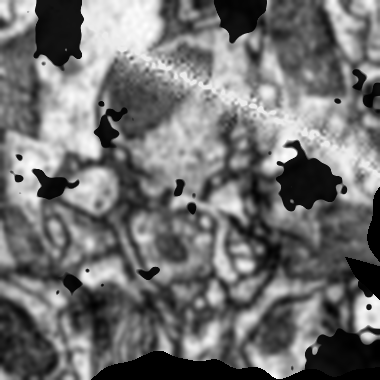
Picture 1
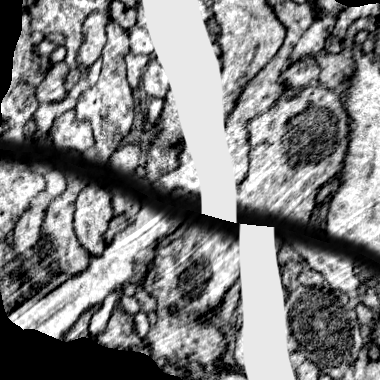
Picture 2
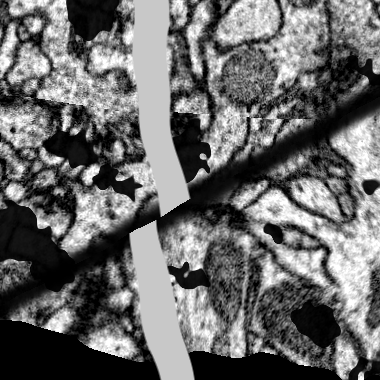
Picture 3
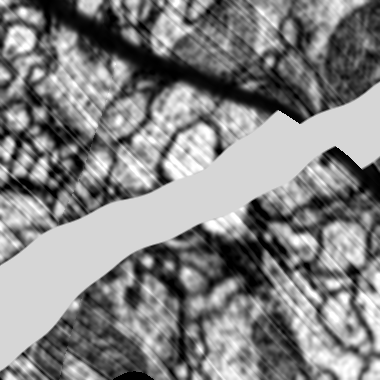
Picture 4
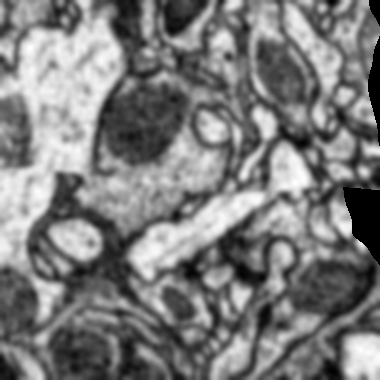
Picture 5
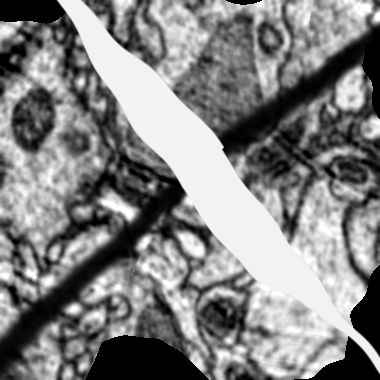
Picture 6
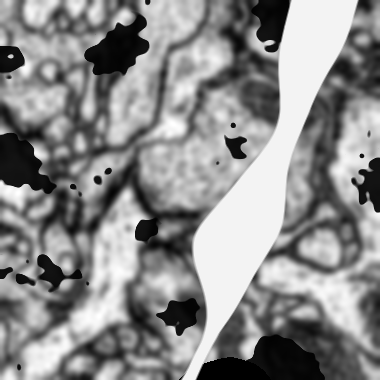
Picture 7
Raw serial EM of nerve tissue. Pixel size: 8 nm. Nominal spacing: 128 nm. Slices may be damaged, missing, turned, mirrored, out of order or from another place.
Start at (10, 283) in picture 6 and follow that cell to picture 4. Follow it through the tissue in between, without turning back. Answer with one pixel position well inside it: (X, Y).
(38, 177)

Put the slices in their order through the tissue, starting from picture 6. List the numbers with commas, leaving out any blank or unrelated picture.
6, 4, 3, 7, 2, 5, 1

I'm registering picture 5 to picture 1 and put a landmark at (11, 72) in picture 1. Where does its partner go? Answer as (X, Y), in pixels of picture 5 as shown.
(20, 108)

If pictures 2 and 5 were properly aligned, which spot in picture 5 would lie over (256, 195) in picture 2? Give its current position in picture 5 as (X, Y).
(165, 165)

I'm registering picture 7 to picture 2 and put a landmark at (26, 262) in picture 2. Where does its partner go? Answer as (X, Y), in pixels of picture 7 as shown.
(3, 318)

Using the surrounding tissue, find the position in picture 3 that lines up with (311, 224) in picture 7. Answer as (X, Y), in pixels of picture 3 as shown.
(295, 167)

